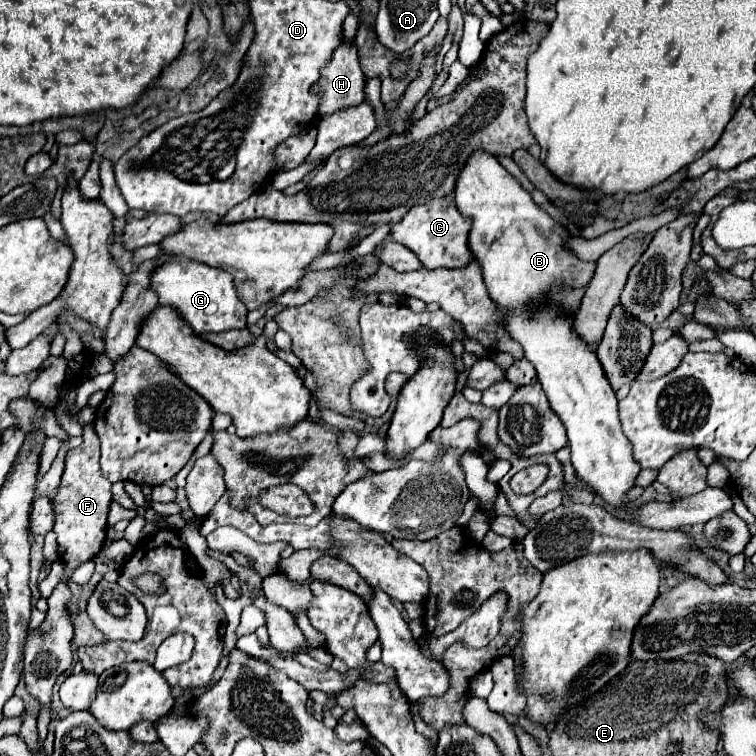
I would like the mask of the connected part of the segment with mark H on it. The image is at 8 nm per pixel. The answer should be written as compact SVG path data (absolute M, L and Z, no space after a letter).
M342 36L340 46L336 46L336 50L332 52L330 64L320 70L320 80L312 88L312 92L320 96L320 106L318 106L316 122L320 122L322 118L326 118L330 114L336 114L338 110L362 104L364 102L364 84L366 84L366 76L364 76L364 72L360 68L358 48L356 48L354 42L350 42L346 36Z

